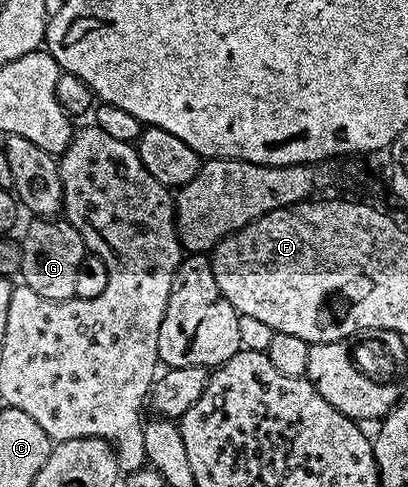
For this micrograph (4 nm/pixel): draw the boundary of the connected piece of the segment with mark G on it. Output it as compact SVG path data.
M35 218L24 230L19 240L21 266L19 276L22 283L33 294L50 300L74 300L77 269L85 254L85 236L65 218Z

